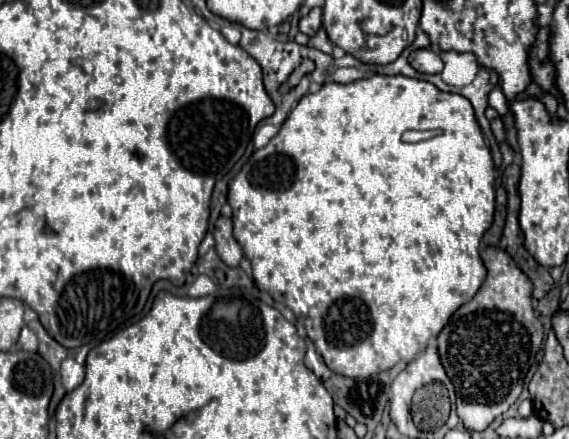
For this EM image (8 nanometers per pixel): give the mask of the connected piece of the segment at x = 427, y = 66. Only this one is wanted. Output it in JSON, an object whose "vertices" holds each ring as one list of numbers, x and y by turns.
{"vertices":[[416,49,410,53,408,61,418,73,440,73,444,67,440,55,434,49]]}

